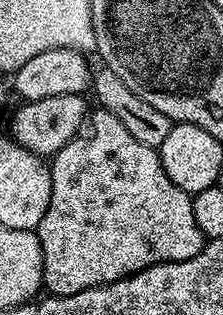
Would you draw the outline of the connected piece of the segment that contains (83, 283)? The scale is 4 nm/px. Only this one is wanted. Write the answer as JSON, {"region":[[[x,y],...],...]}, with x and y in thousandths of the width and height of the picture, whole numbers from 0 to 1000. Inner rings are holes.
{"region":[[[457,340],[399,352],[390,384],[354,432],[296,451],[260,489],[229,498],[224,530],[233,537],[233,575],[224,578],[224,641],[206,654],[206,679],[188,679],[188,705],[152,727],[161,749],[188,781],[188,832],[197,835],[197,914],[242,940],[309,940],[350,933],[368,921],[404,921],[422,908],[489,902],[516,889],[543,889],[570,876],[596,876],[605,863],[655,857],[695,838],[740,838],[744,832],[816,832],[834,819],[870,819],[915,787],[924,771],[906,730],[888,730],[888,705],[870,705],[870,654],[861,622],[834,603],[780,590],[762,578],[744,540],[726,540],[713,479],[601,438],[511,362],[493,362]]]}

